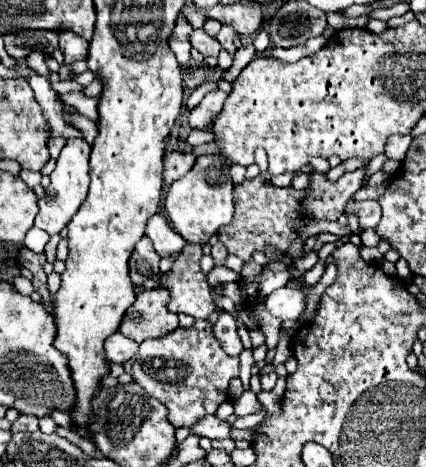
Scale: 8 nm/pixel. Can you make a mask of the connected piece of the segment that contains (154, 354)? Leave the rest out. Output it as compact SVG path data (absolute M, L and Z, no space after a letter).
M194 321L192 327L178 327L160 339L144 341L136 359L124 363L124 369L134 377L140 387L144 387L152 397L166 405L168 421L174 427L190 427L200 417L216 413L218 405L228 399L228 383L232 377L238 377L238 361L238 357L230 357L228 353L224 353L220 343L214 339L212 325L208 321Z

